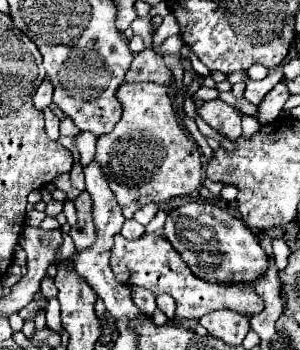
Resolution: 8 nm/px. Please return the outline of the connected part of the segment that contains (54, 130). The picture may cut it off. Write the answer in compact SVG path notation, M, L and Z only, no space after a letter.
M44 109L44 117L46 117L46 133L50 137L60 137L60 131L58 131L58 117L54 115L52 109Z

